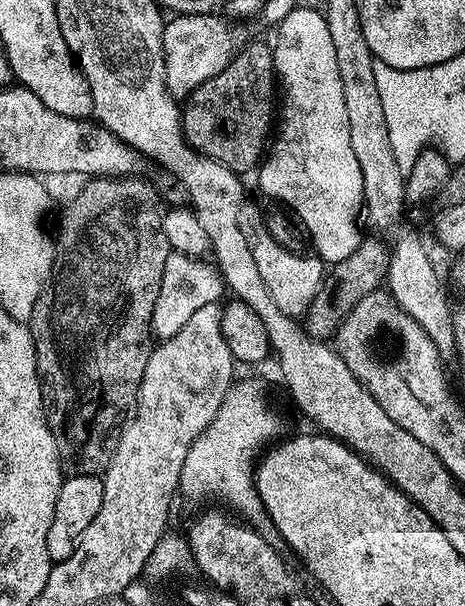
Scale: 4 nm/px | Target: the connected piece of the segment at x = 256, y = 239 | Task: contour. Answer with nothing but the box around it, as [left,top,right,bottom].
[238,201,326,317]

